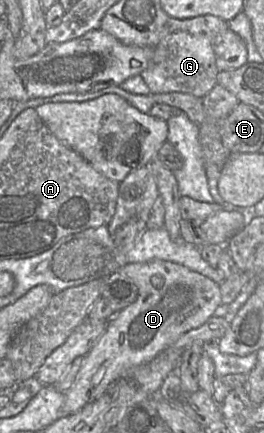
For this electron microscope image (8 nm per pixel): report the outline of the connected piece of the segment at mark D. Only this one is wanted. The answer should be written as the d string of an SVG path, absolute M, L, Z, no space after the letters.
M152 260L145 263L130 263L124 265L120 270L116 271L123 273L127 277L131 278L138 288L138 296L137 299L126 308L121 310L119 313L115 313L115 315L108 320L107 326L105 331L101 334L101 336L97 339L94 346L90 349L90 351L83 356L81 367L79 372L77 373L75 380L71 386L71 388L65 392L65 400L63 406L61 408L61 417L69 416L76 413L86 404L94 401L95 399L99 398L102 394L106 392L111 384L113 384L116 380L121 377L121 373L124 372L126 369L135 367L138 365L142 365L143 363L147 363L155 358L160 352L164 351L168 347L170 347L175 341L177 341L181 335L201 326L205 321L207 321L212 315L215 314L216 310L220 311L220 306L222 305L221 299L221 292L220 292L220 285L210 278L196 272L190 270L189 268L165 260Z

